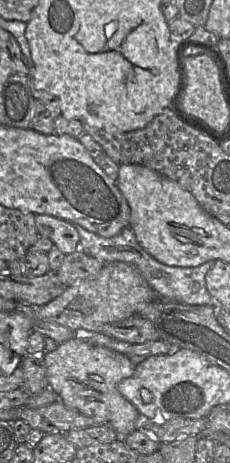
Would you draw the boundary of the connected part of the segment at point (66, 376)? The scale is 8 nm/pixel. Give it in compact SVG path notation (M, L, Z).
M75 336L59 344L54 351L44 353L43 357L49 386L57 393L60 401L85 415L103 418L105 424L112 427L121 438L135 431L140 413L118 390L118 384L135 373L136 366L126 355L107 347L93 345L80 336Z

